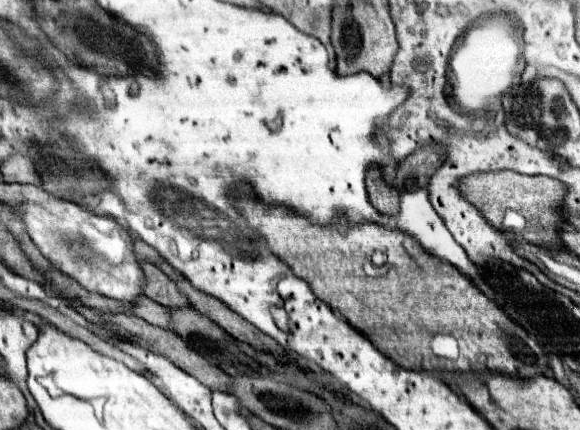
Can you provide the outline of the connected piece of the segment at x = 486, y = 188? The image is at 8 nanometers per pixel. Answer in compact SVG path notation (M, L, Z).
M496 170L474 172L460 178L458 190L470 204L480 208L482 216L496 230L512 232L548 248L562 248L562 244L558 242L558 234L554 234L554 230L560 230L560 222L564 222L564 218L560 216L560 202L564 194L562 182L546 176L524 176L512 170Z

